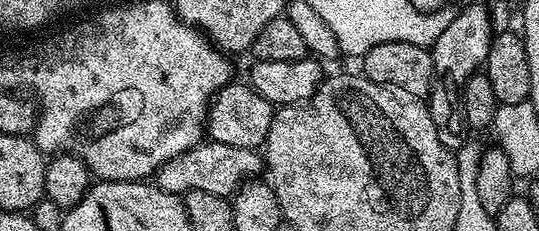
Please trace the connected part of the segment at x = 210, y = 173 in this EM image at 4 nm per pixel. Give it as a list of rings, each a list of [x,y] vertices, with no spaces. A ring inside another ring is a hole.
[[[208,139],[206,142],[194,144],[189,150],[177,154],[169,162],[165,162],[155,173],[153,180],[158,188],[166,192],[186,194],[193,190],[205,190],[205,194],[234,197],[244,182],[264,171],[265,160],[254,148],[238,148],[225,146],[221,142]]]

